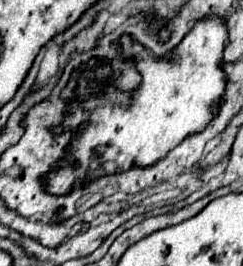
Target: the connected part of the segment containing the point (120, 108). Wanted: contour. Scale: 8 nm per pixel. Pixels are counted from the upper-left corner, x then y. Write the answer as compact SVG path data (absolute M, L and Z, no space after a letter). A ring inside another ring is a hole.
M221 17L195 23L171 53L169 61L155 61L149 51L133 43L129 37L123 37L121 41L123 55L137 59L137 69L143 75L143 81L133 97L107 87L103 97L73 105L63 125L73 129L85 125L85 131L73 139L69 157L49 175L47 189L51 193L69 193L77 179L89 181L93 177L125 171L135 161L141 167L153 165L187 135L201 131L217 111L217 101L225 91L221 53L227 41L227 29ZM93 151L97 153L97 161L93 161ZM75 161L79 167L73 167Z

